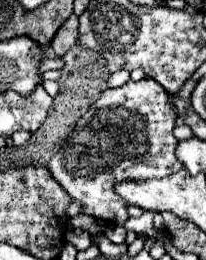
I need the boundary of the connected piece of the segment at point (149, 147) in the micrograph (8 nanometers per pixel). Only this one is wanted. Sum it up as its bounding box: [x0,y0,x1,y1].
[48,80,182,224]

